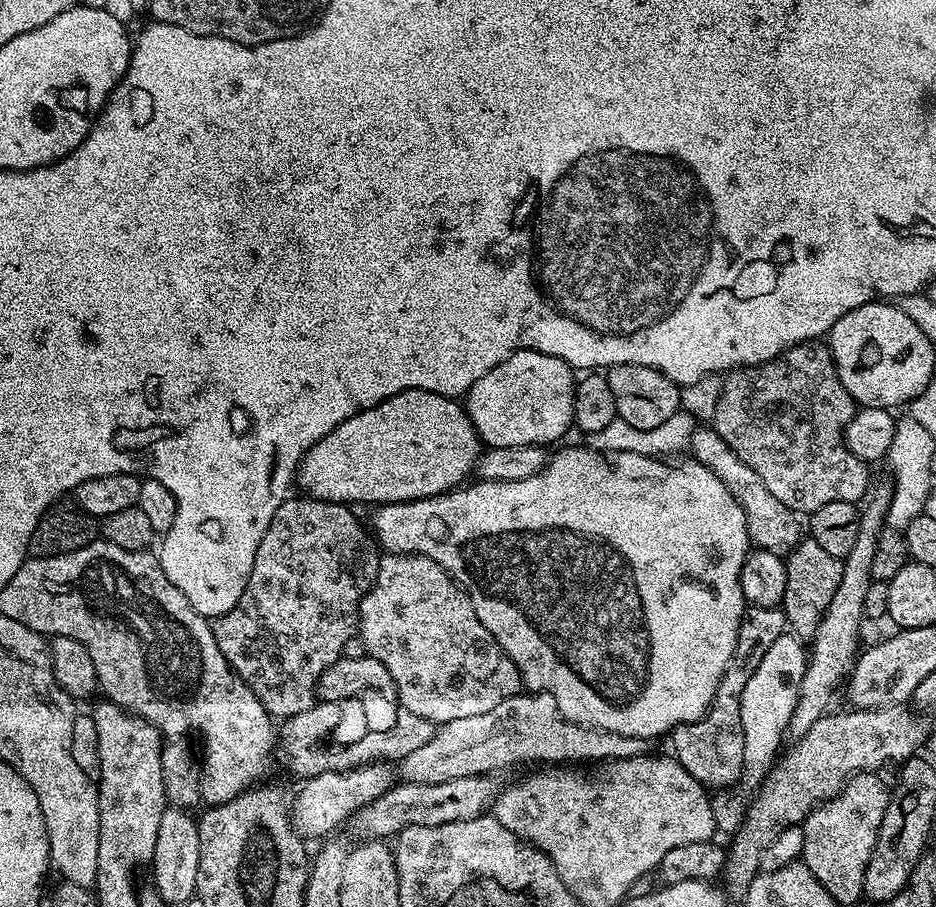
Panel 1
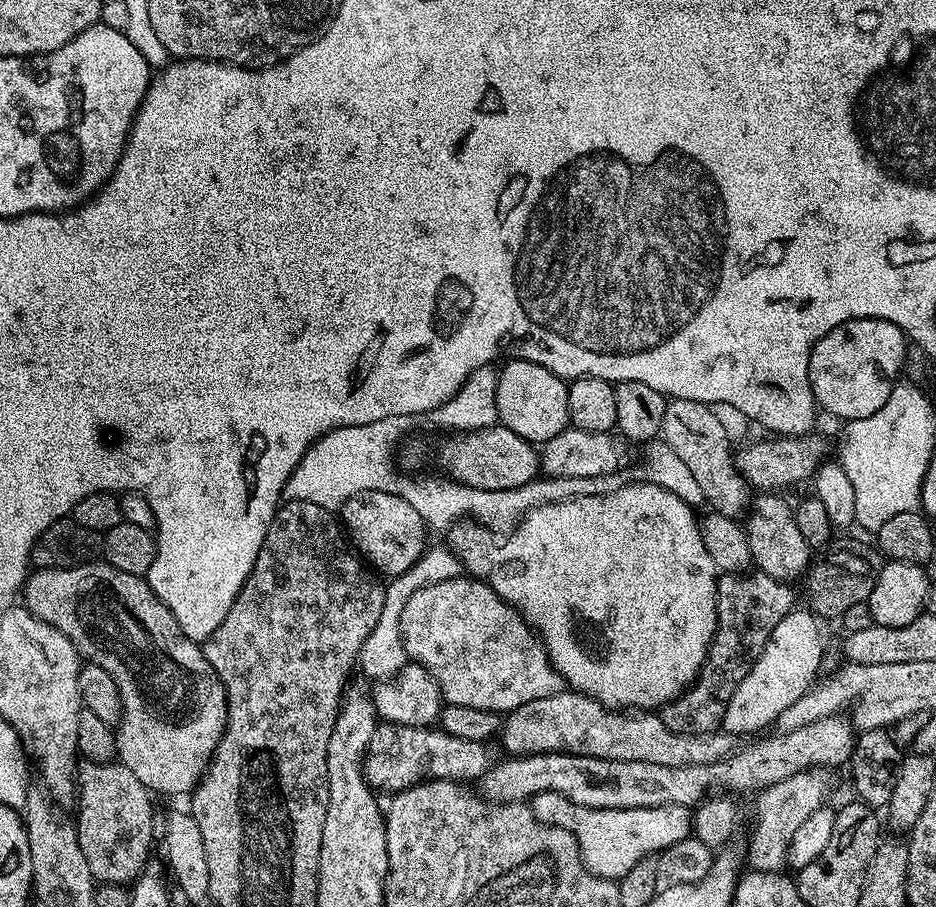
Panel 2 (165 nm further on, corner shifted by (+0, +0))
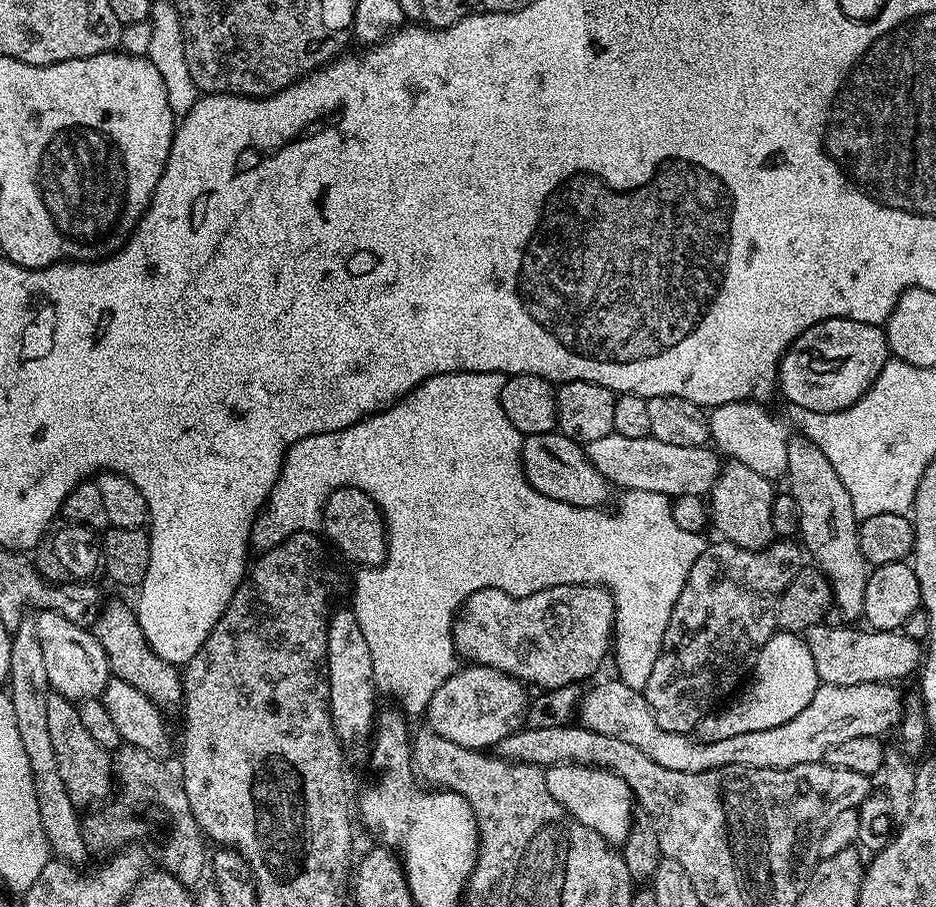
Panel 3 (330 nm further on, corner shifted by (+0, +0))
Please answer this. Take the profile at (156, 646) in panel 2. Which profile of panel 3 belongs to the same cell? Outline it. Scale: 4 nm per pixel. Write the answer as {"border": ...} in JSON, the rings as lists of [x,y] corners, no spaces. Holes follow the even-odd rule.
{"border":[[[112,604],[104,613],[94,620],[94,631],[102,650],[106,650],[108,667],[111,675],[118,680],[130,682],[130,686],[142,690],[146,698],[150,698],[161,708],[169,710],[181,703],[184,698],[184,682],[182,672],[175,664],[167,664],[146,642],[142,626],[136,621],[136,613],[124,604]]]}

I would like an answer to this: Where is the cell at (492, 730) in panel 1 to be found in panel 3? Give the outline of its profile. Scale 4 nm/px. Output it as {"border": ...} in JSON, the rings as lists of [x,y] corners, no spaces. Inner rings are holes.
{"border":[[[619,678],[595,684],[589,692],[583,693],[578,705],[579,723],[598,734],[610,734],[622,742],[630,742],[630,746],[638,746],[646,758],[654,758],[654,762],[666,770],[705,772],[735,764],[747,768],[793,768],[814,764],[823,761],[838,742],[863,736],[883,737],[883,732],[892,727],[893,731],[906,715],[895,683],[821,684],[814,698],[810,698],[810,706],[806,706],[798,718],[790,718],[790,722],[782,722],[782,726],[774,726],[774,730],[754,730],[751,734],[734,734],[734,738],[703,741],[682,732],[662,730],[662,726],[654,722],[643,691],[631,689]]]}

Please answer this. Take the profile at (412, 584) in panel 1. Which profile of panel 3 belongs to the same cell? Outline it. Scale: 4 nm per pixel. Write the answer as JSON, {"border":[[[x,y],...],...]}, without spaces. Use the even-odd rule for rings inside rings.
{"border":[[[598,584],[554,586],[529,596],[511,596],[502,590],[483,588],[472,592],[460,609],[452,626],[452,637],[457,653],[463,659],[465,656],[473,665],[497,668],[525,686],[533,684],[536,690],[547,690],[570,686],[580,680],[591,681],[591,676],[603,666],[604,655],[609,655],[615,623],[616,610],[612,593]]]}

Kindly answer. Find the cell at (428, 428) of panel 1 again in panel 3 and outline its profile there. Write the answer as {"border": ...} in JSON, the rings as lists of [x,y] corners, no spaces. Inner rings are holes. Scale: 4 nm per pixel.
{"border":[[[558,430],[524,436],[520,457],[526,478],[538,494],[546,494],[546,498],[579,508],[604,508],[607,505],[610,491],[608,480],[602,478],[594,462],[590,462],[585,445],[566,438]]]}

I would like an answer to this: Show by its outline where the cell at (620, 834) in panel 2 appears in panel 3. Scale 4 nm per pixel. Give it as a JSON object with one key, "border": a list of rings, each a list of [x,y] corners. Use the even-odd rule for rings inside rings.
{"border":[[[556,764],[544,774],[546,790],[554,794],[560,805],[582,826],[590,826],[606,842],[613,846],[623,845],[632,829],[634,797],[630,786],[607,768],[594,768],[590,764]]]}

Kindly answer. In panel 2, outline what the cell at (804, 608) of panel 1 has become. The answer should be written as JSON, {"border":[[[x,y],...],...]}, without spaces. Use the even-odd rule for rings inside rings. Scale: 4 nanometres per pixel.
{"border":[[[760,494],[751,501],[747,509],[746,531],[752,563],[759,571],[770,574],[785,582],[795,581],[795,576],[803,577],[810,567],[810,549],[806,538],[798,530],[793,505],[787,504],[780,494]]]}

